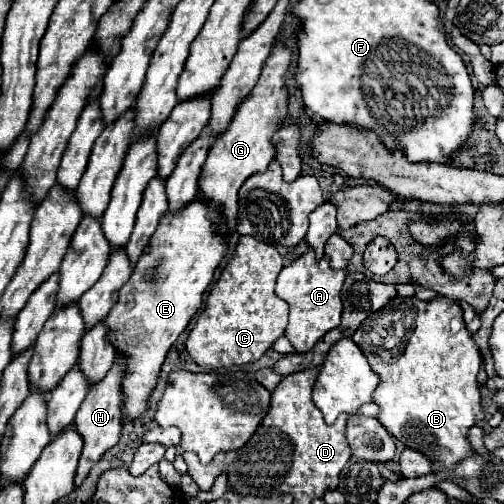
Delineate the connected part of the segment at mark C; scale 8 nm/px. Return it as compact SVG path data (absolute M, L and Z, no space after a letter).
M251 235L239 239L233 257L205 301L205 309L189 331L187 351L197 365L221 369L257 361L285 333L289 305L275 295L275 281L281 269L283 257L273 245Z

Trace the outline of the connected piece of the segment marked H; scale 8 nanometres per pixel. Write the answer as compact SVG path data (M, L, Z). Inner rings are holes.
M117 355L113 367L109 369L109 373L105 375L103 381L99 381L97 385L91 385L85 401L81 403L77 415L75 415L75 429L83 439L83 451L79 457L79 467L77 467L77 477L75 477L75 485L79 487L83 483L83 479L89 475L91 467L105 455L105 451L109 451L113 445L117 445L119 437L121 437L121 401L123 401L123 393L121 393L121 377L123 377L123 357Z

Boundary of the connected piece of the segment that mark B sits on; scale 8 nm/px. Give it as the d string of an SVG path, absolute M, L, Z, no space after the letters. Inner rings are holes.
M395 297L389 305L385 305L383 311L377 311L371 319L361 323L361 327L353 333L353 341L365 353L373 371L379 375L379 385L373 391L373 403L379 405L379 423L395 439L423 453L433 463L431 473L453 473L459 461L475 453L467 433L485 417L479 385L475 381L481 367L481 355L463 323L461 307L453 299L437 297L429 303L423 303L415 297Z

